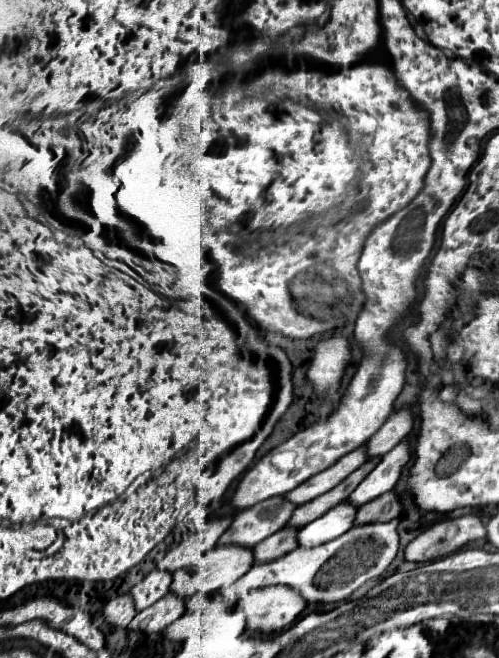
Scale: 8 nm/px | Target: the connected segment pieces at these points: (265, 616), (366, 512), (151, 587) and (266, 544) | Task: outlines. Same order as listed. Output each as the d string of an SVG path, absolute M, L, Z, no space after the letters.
M283 585L271 589L253 589L245 601L245 629L277 635L293 625L305 605L307 603L297 593L283 589Z
M389 491L383 497L377 497L375 501L369 501L367 505L363 505L363 509L359 509L355 515L353 527L369 525L369 523L385 523L399 517L399 513L401 513L399 499L393 491Z
M151 571L141 583L137 583L131 589L131 597L135 601L137 611L143 611L145 607L149 607L151 603L159 601L163 595L169 593L169 585L171 585L171 573L167 571Z
M281 529L275 535L253 547L253 565L263 565L267 561L275 561L289 551L295 549L295 533L297 529Z

